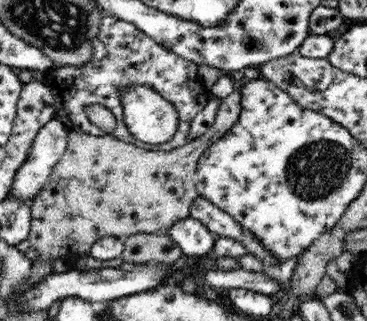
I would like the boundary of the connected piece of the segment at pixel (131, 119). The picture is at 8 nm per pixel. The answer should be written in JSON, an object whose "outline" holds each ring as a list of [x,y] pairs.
{"outline":[[[147,85],[120,89],[123,120],[130,133],[144,143],[156,146],[172,139],[178,128],[178,111]]]}

